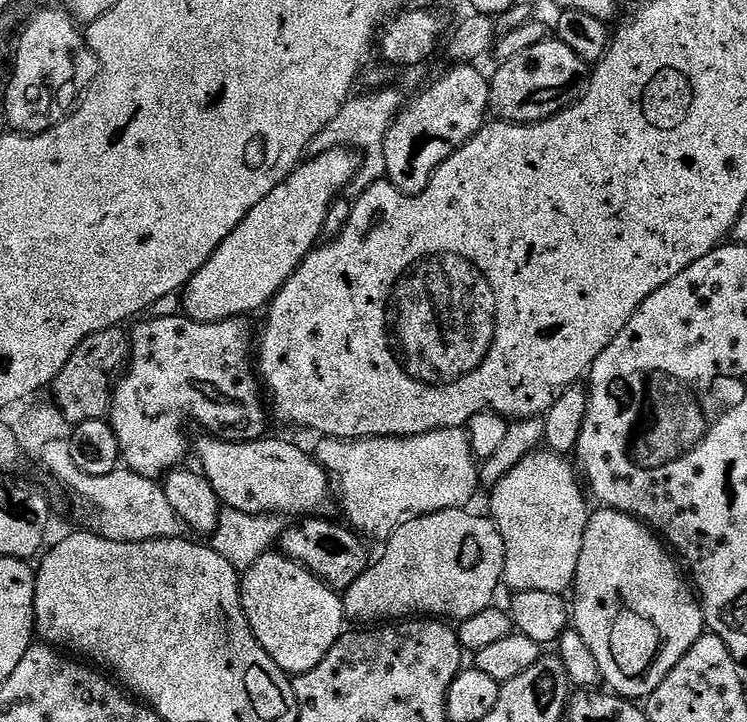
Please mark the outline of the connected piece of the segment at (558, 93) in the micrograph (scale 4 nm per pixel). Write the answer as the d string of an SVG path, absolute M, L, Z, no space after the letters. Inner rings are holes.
M555 38L538 42L538 46L522 50L522 54L514 54L514 58L503 61L499 67L490 76L488 102L491 111L509 124L536 124L569 108L584 93L590 75L589 65L570 46Z

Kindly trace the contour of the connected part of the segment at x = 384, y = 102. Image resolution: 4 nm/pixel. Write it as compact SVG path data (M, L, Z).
M384 88L362 96L355 95L340 108L334 121L327 124L312 140L310 150L313 155L334 148L348 147L357 150L362 157L360 171L356 173L350 188L353 193L365 192L369 186L387 177L385 136L389 126L393 123L403 109L406 96L396 88Z

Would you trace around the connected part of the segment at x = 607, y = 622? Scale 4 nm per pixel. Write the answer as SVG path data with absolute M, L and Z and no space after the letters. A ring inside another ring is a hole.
M601 507L596 511L589 515L586 534L582 538L582 554L578 558L574 585L576 604L574 600L570 616L574 630L582 634L582 642L590 646L594 659L598 661L603 683L615 695L640 702L658 690L666 674L670 674L670 670L674 670L674 666L678 666L680 659L692 649L694 642L705 635L704 611L681 565L653 529L636 517L613 508Z

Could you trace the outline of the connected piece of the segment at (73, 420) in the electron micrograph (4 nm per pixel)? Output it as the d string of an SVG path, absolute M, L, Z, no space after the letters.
M123 327L108 328L98 334L90 334L74 354L70 354L70 362L62 366L62 370L50 385L51 399L57 410L72 426L82 422L108 420L112 411L112 393L114 385L127 369L128 358L132 354L130 336Z

